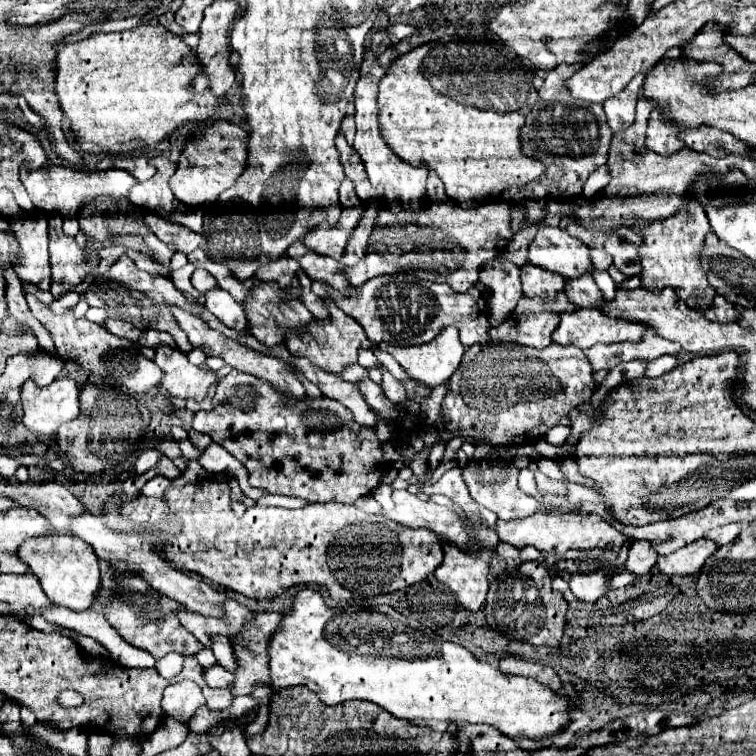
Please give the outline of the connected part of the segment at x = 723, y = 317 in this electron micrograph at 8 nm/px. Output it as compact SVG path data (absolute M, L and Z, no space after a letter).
M718 293L715 295L710 308L706 310L706 318L720 324L738 322L740 317L741 313L734 308L734 305Z

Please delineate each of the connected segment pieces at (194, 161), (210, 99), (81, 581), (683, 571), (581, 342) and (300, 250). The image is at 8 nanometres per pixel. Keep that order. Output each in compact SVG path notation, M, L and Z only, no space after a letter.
M227 120L211 122L191 140L187 140L177 162L177 172L169 180L169 186L177 200L189 206L213 204L219 198L219 194L231 188L243 172L247 158L247 150L243 150L243 146L247 146L247 132Z
M145 24L109 34L101 32L85 40L65 44L57 52L55 70L55 92L59 96L61 112L71 120L71 132L79 148L91 154L133 152L145 146L153 146L183 122L211 118L217 112L217 102L221 102L221 98L213 96L209 90L193 90L191 82L197 74L195 50L191 50L179 36L175 36L161 24Z
M43 536L29 538L19 548L19 558L31 568L31 572L39 578L43 592L51 602L71 610L87 610L95 602L95 596L101 588L99 560L93 548L77 536Z
M699 538L679 550L675 550L673 554L667 556L659 556L657 558L657 568L661 570L661 574L665 576L695 576L701 572L703 564L707 562L707 558L715 552L715 546L711 546L711 542L705 542L705 538Z
M577 308L575 312L561 314L561 322L553 332L553 342L587 350L597 342L639 342L643 330L643 324L611 318L599 308Z
M295 242L291 246L291 250L287 250L287 256L297 258L301 262L301 268L307 272L307 276L311 280L319 280L325 282L327 286L339 290L339 292L347 292L349 282L343 278L341 274L341 264L329 256L311 252L309 248L305 248L303 242Z

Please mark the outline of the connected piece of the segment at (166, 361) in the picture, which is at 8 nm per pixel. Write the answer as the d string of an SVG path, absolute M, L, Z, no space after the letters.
M171 346L157 348L155 362L165 372L161 388L181 400L203 400L211 386L219 382L213 370L201 370L187 360L187 354Z

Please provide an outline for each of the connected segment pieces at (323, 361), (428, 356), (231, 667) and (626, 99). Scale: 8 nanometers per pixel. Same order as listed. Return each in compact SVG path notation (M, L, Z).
M325 298L325 306L329 312L329 318L327 320L313 320L307 326L307 332L301 332L301 334L289 332L287 348L289 348L293 358L307 358L315 366L319 366L323 372L341 376L347 364L357 364L361 348L373 350L373 348L377 348L377 344L373 340L369 340L365 336L363 326L355 318L347 316L341 308L337 308L337 304L331 298Z
M445 328L433 342L423 346L423 372L409 372L409 376L427 388L447 384L463 354L465 348L459 342L457 328Z
M213 636L213 654L215 654L219 666L223 666L229 672L237 670L235 648L233 648L233 642L227 636Z
M643 74L635 76L619 94L615 94L613 98L603 102L607 122L613 130L617 130L617 128L625 130L635 122L635 104L637 104L637 96L639 96L643 80L645 80Z

